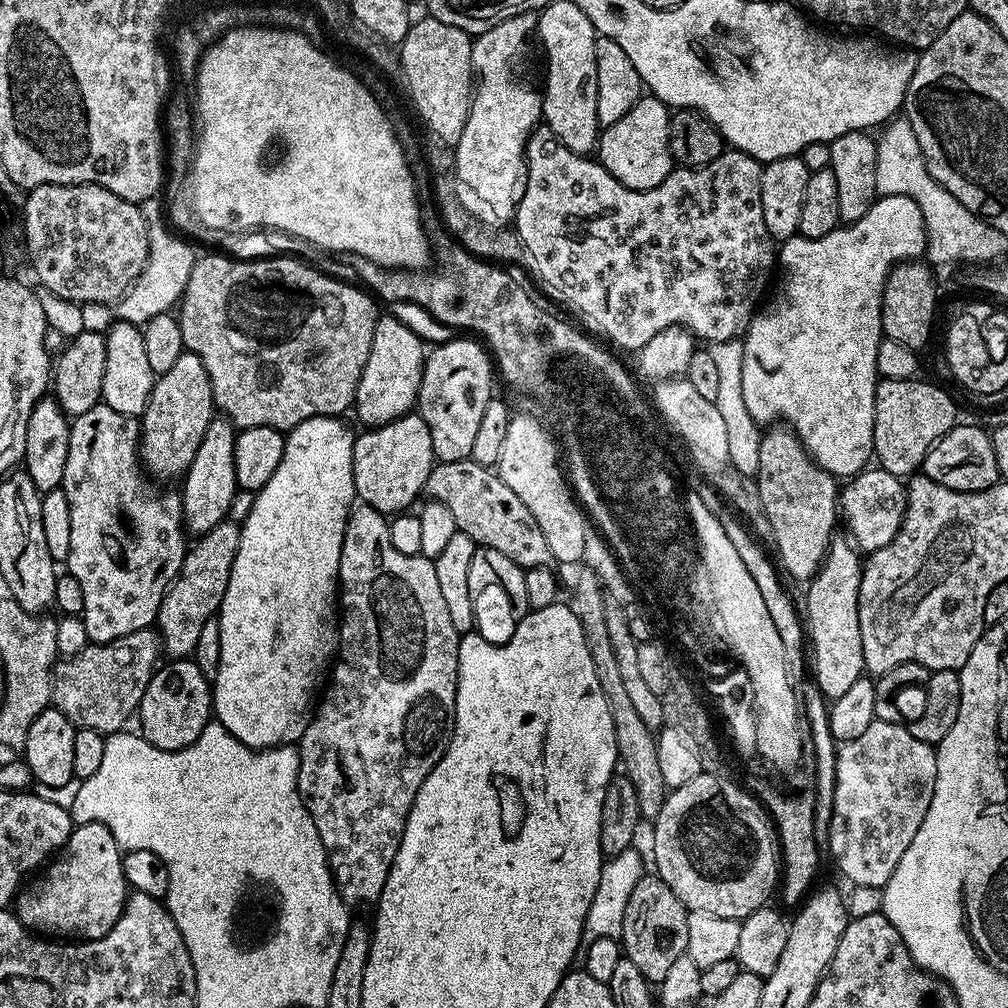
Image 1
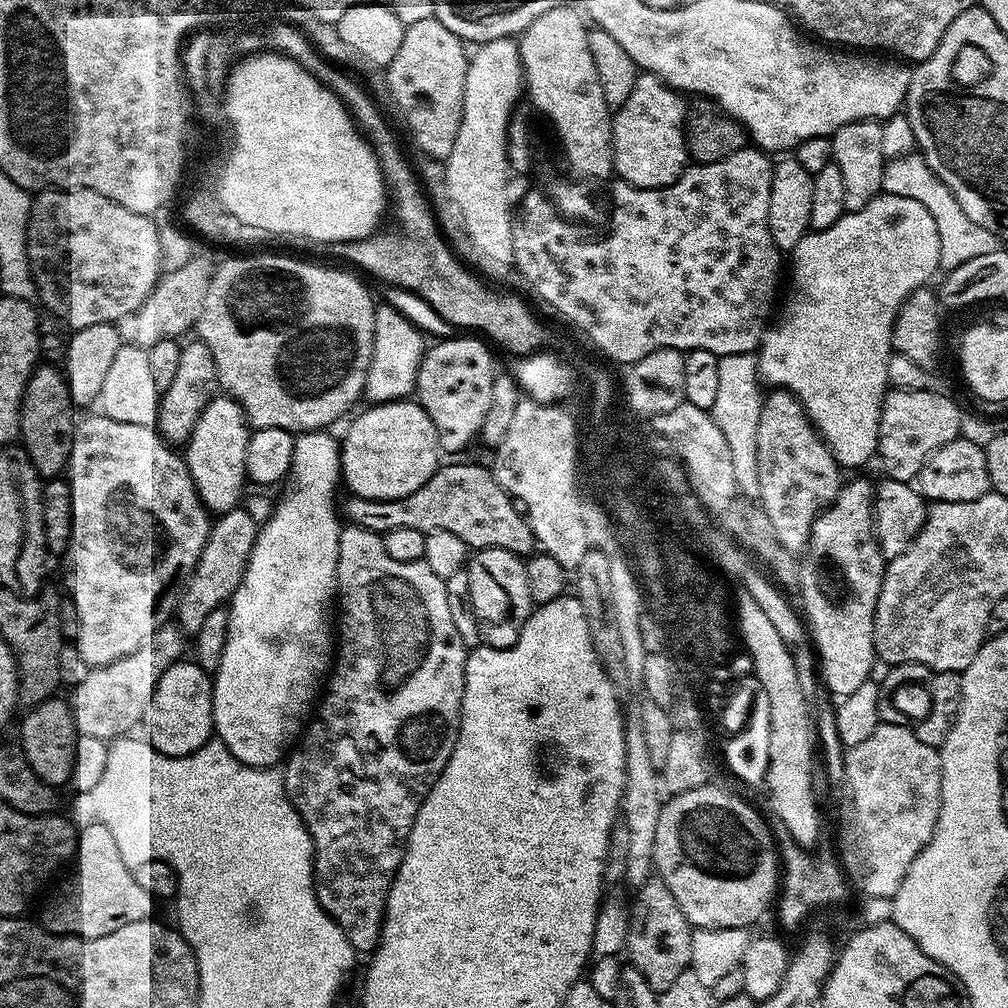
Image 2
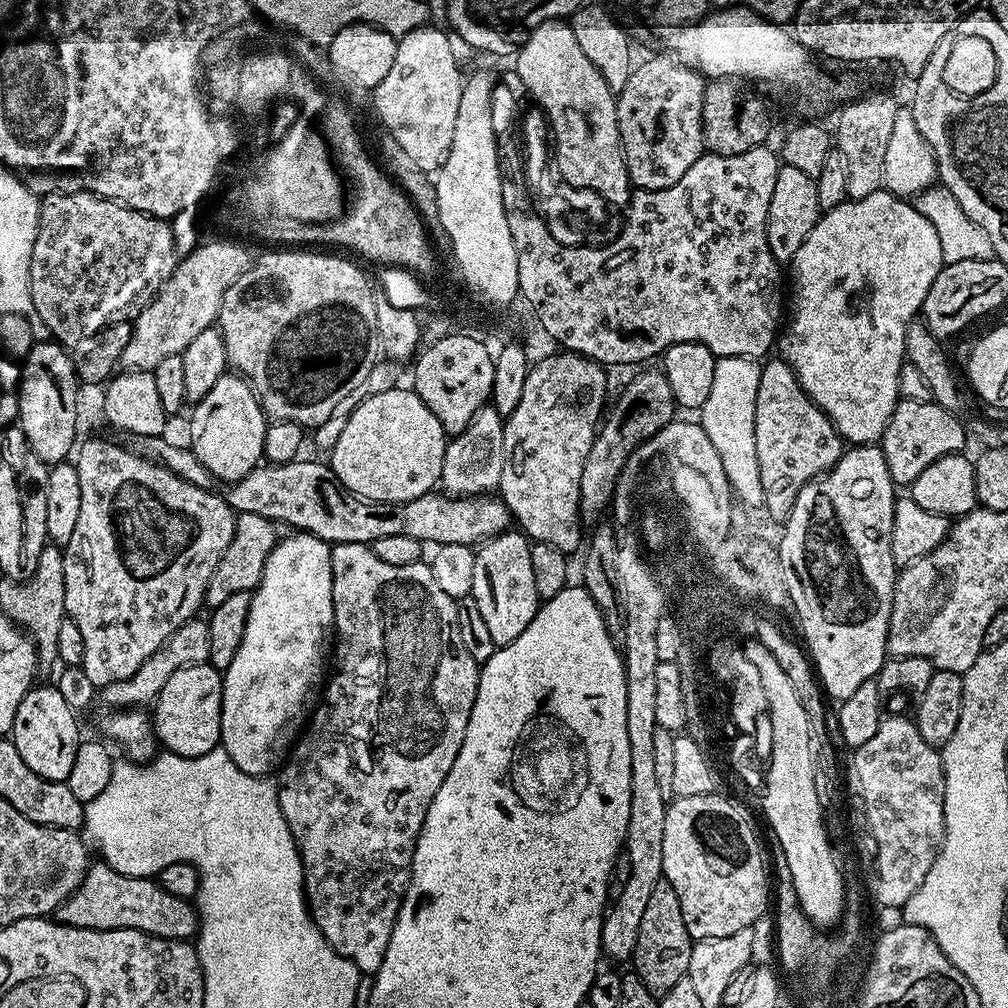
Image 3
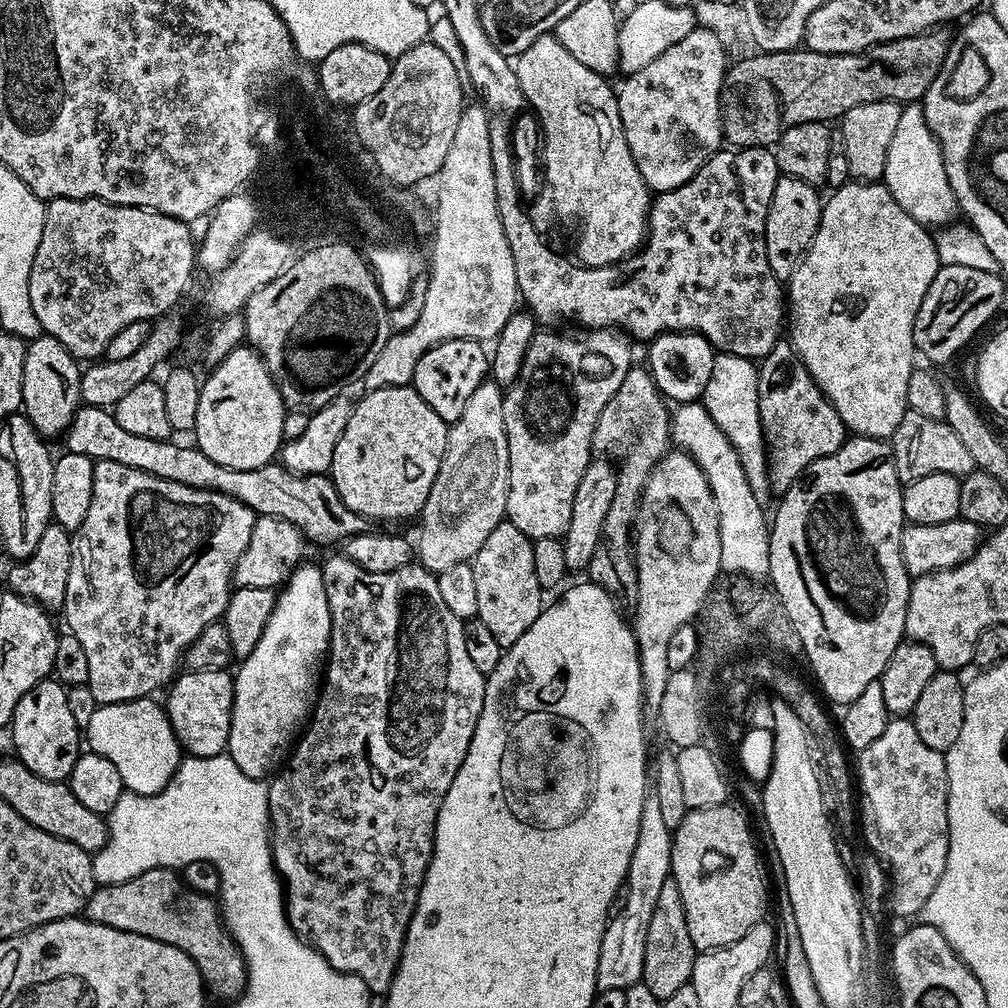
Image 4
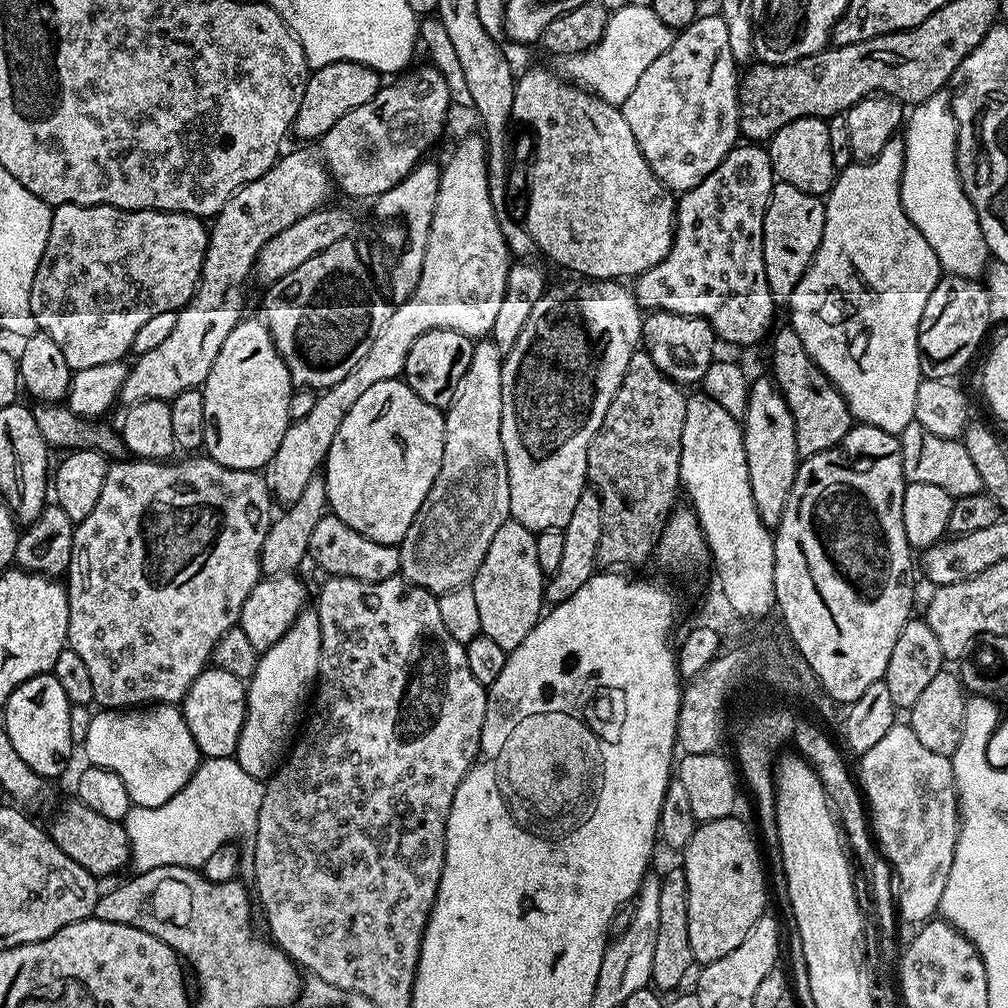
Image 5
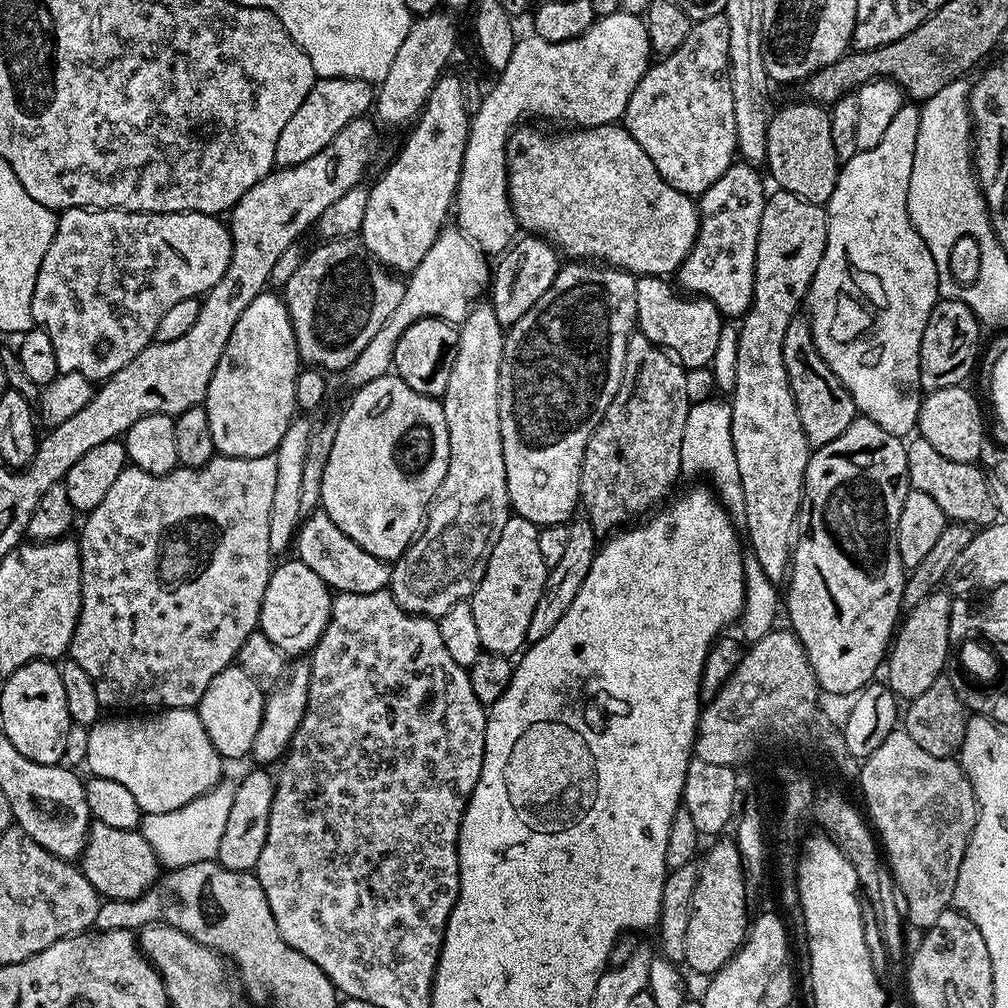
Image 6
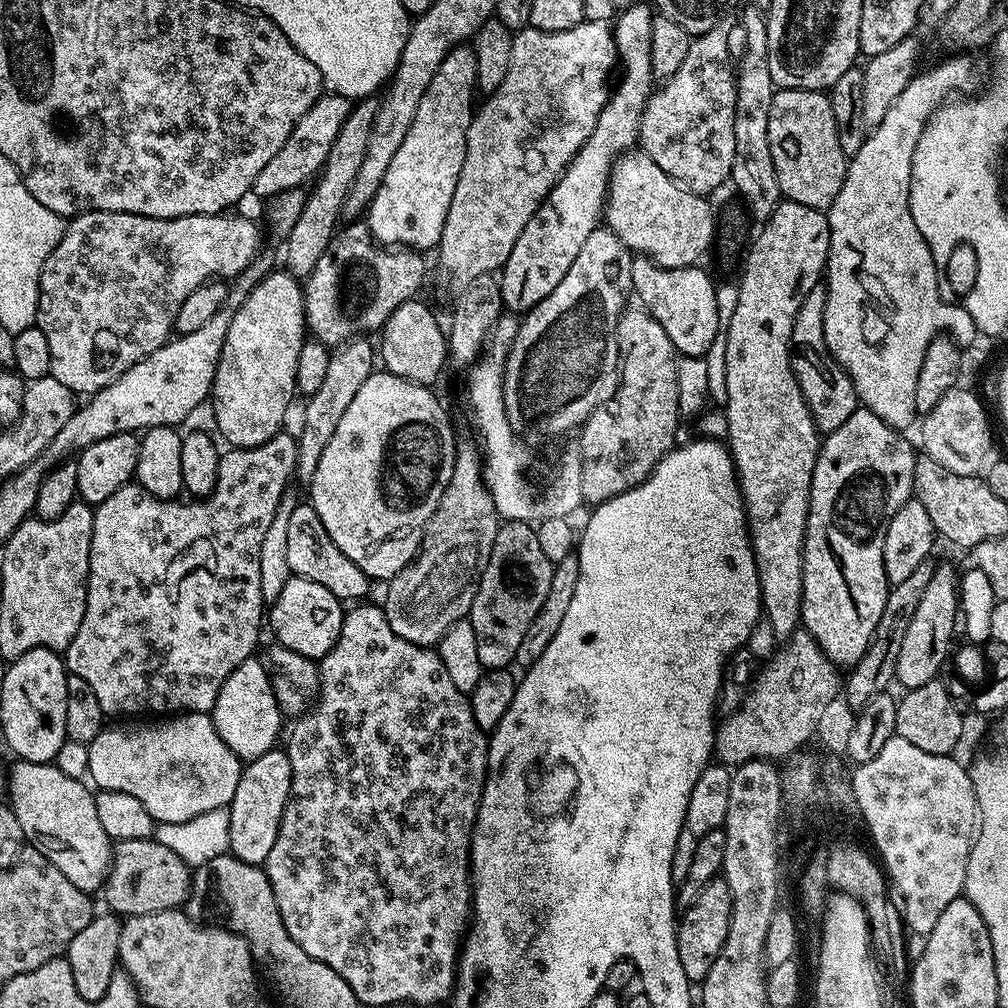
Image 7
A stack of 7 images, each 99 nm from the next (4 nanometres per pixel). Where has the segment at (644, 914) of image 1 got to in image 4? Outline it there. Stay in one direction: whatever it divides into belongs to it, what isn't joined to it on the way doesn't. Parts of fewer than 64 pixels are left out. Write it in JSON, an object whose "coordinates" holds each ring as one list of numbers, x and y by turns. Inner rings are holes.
{"coordinates":[[667,880,658,894,658,903,654,906,654,915,650,917,650,926,646,930,646,962,644,963,643,983,663,1002,682,990,690,983,694,962,697,958,694,942,690,942,690,929,686,926,686,906,682,906,682,894,678,882]]}

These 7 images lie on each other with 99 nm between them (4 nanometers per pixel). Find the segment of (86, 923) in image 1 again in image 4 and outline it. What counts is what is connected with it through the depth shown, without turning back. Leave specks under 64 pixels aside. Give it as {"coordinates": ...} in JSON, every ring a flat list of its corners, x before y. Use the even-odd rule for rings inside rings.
{"coordinates":[[155,868,146,870,126,882,97,887,89,898,83,915,95,924,110,926,114,930,126,930,130,934,142,934,146,938,154,938,158,942,166,942,166,946,182,950,182,954,186,954,198,966,205,989,211,995,213,992,220,1000,237,1000,248,987,248,968,244,965,244,955,240,952,240,947,233,942,228,929,224,927,224,917,220,915,217,901,211,896,203,896,190,890,190,886,184,884,183,875,179,871]]}

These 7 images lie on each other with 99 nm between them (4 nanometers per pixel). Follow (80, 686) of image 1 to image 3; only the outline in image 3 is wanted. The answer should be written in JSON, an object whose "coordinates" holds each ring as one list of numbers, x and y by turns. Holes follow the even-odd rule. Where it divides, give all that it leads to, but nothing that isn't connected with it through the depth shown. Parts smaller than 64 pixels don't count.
{"coordinates":[[193,618,187,620,181,628,174,630,174,634,169,638,167,645,160,648,150,658,146,658,146,662,142,662,142,666,134,674,130,674,130,678,126,678,122,682,114,682,102,689,102,700,104,696,105,702,109,704,109,709,112,710,143,709,155,701,156,696,162,690,162,686,166,686,170,674,174,674,174,670,182,670,186,666,194,666,195,664,206,664,209,654,210,630,207,619]]}

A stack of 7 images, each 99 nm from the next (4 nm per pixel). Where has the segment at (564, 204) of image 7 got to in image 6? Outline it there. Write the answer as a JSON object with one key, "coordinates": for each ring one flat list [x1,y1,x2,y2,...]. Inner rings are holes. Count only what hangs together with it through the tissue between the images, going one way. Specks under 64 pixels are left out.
{"coordinates":[[524,234,509,247,508,251,495,261,494,271,490,276,490,303,494,310,494,318,505,326,511,326,550,290,554,278,562,267,561,257,555,248,543,236]]}

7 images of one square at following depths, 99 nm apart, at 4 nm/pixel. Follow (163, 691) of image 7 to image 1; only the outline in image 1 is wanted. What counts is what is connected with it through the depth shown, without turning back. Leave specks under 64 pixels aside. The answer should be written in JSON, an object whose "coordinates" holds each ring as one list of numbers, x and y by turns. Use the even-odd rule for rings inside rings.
{"coordinates":[[101,402,90,410,86,410,86,414,75,417,71,421,71,425,70,454,66,454,66,474,64,475,64,483,62,485,66,494,66,502,70,502,70,554,66,561,66,567,68,567,67,571,71,576,78,578,78,586,82,586,82,602,84,603,82,619,86,626,86,634,89,641,94,644,109,644,111,640,129,636,138,630,155,625,156,615,162,606,162,598,164,597,166,586,176,579,176,574,180,571,184,561,186,551,186,543,184,544,184,536,186,537,184,511,182,510,179,491,164,492,159,496,151,488,153,485,142,475,142,465,138,459,138,449,140,447,139,419,126,414,118,414,118,410,110,410,110,406,106,406]]}

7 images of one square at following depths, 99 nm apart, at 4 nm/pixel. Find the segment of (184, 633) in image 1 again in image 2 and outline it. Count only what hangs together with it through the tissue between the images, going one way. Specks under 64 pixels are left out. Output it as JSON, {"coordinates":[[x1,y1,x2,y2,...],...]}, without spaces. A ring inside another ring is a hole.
{"coordinates":[[243,506,221,512,215,517,196,569,188,577,180,594,178,623,185,633,195,634,202,630,204,619,215,608,231,601,234,590,238,590,242,582,244,568,250,562,250,552,254,550,257,531,258,525]]}

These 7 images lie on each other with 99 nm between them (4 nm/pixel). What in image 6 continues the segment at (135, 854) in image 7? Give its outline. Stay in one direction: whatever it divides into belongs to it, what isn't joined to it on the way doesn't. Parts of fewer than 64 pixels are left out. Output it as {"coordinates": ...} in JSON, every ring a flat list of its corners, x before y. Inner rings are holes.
{"coordinates":[[92,820,88,825,88,841,84,843,84,851,78,860,78,867,84,877,94,886,94,890,104,900,133,900,141,896,162,875,160,859,154,854,154,846,146,842,142,833,134,828,117,830,114,826,106,826,106,822]]}

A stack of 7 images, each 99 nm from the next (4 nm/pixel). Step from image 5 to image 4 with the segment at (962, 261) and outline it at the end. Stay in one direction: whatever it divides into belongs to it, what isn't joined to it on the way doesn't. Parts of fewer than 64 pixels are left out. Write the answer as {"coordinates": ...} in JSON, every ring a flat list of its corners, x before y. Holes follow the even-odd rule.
{"coordinates":[[908,102,900,109,898,127,890,141,890,151,886,154,886,170,882,182,894,194,894,202,922,225,944,226,957,215,956,195,946,178,944,155,936,136,924,117,924,106,920,102]]}

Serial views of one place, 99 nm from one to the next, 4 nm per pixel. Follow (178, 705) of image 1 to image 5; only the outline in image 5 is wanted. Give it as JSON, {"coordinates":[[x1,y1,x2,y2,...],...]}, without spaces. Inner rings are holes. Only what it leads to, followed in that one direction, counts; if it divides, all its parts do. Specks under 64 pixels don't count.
{"coordinates":[[211,666,204,669,184,695,182,711,190,734,198,746,201,757,222,758,232,756,238,746,238,734,242,734,242,722,246,718,248,689,245,681,234,678,234,674]]}

